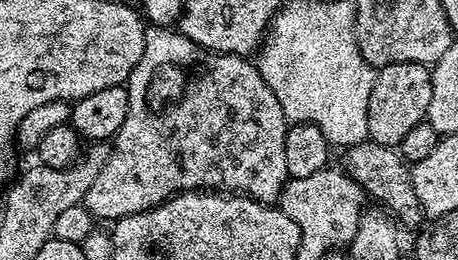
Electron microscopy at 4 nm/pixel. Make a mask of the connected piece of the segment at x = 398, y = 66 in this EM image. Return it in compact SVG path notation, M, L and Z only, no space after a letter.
M392 63L374 74L372 95L368 99L368 138L391 147L401 146L404 135L426 120L428 103L432 103L430 69L420 63Z

